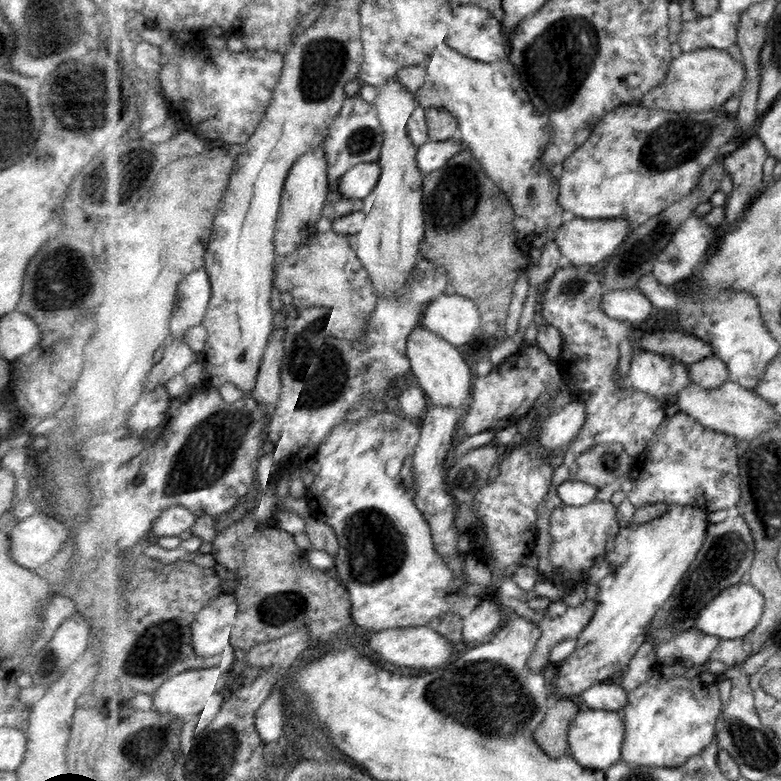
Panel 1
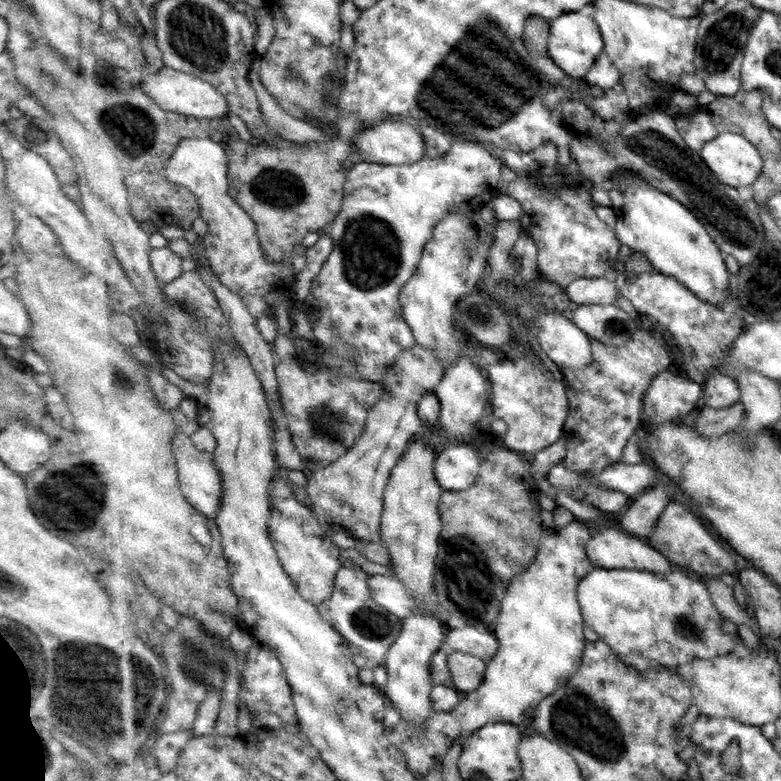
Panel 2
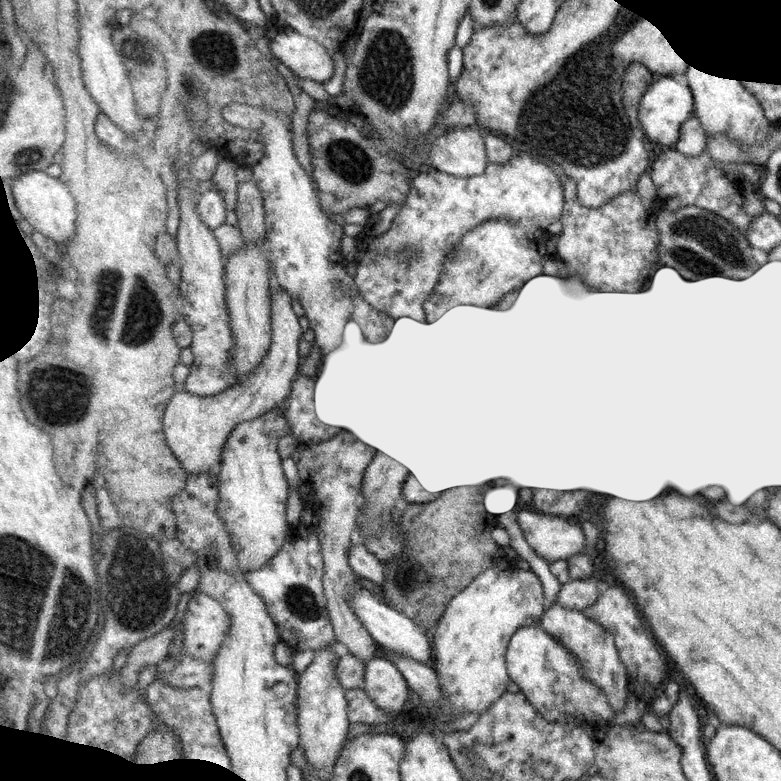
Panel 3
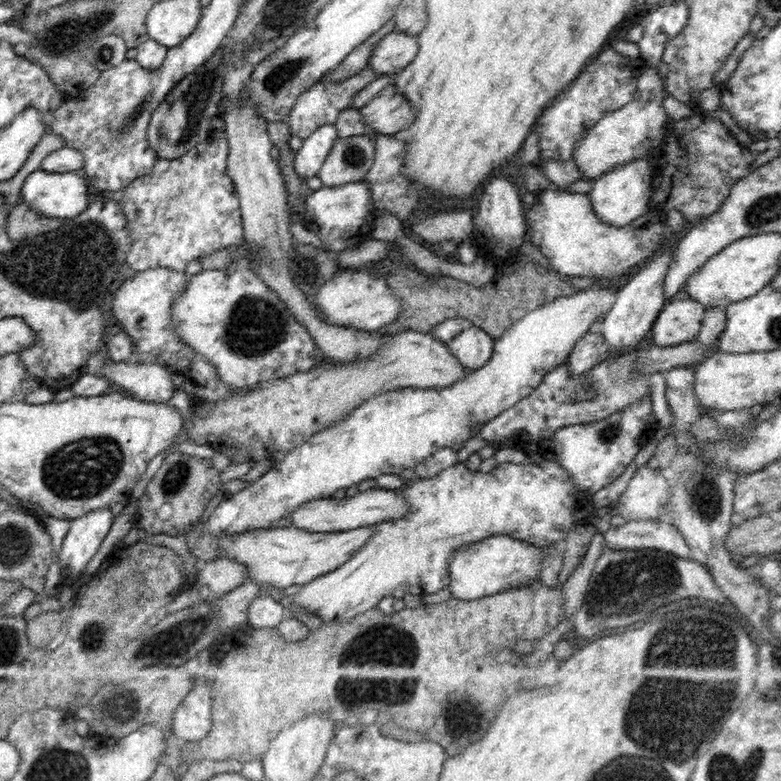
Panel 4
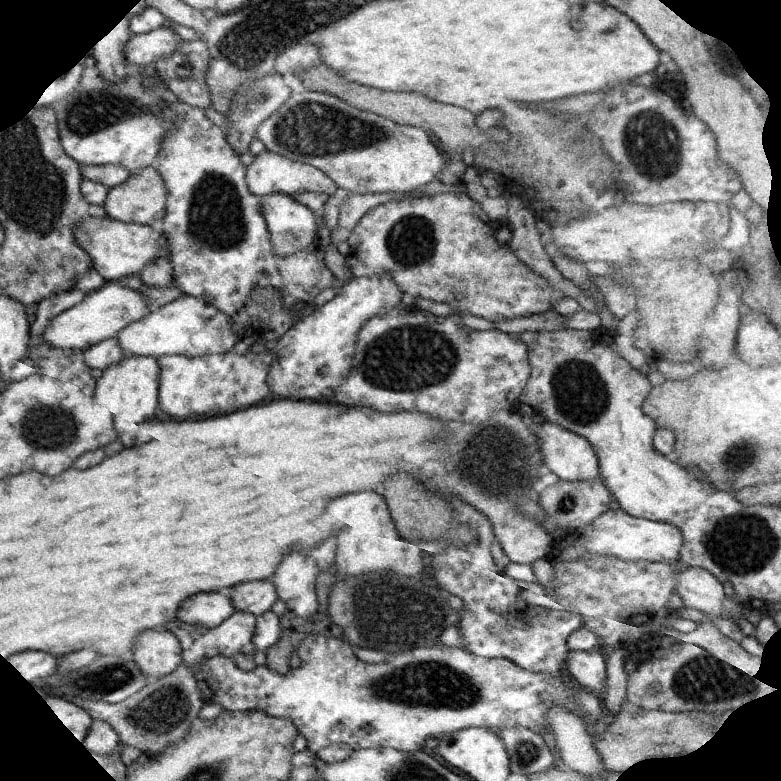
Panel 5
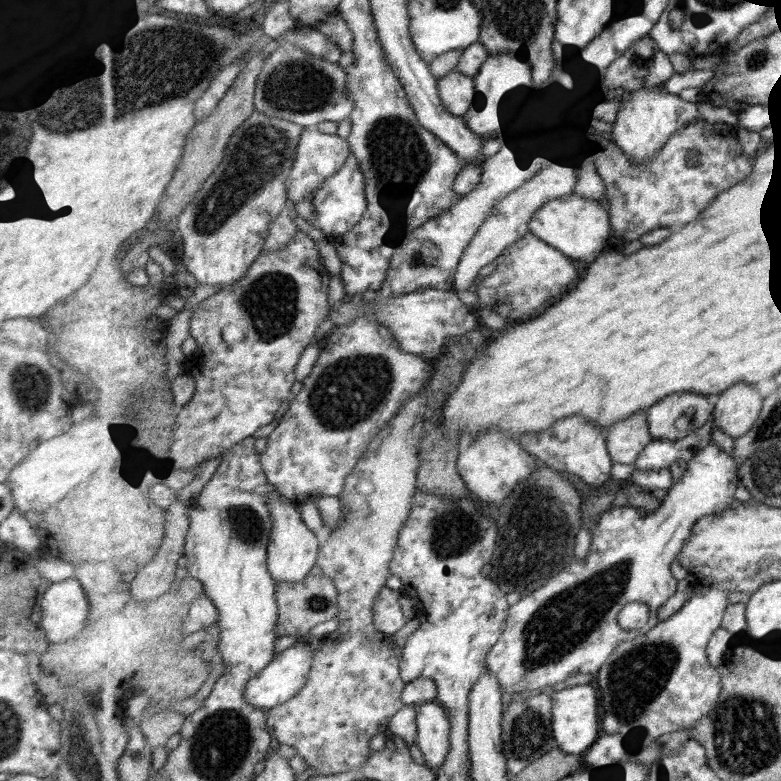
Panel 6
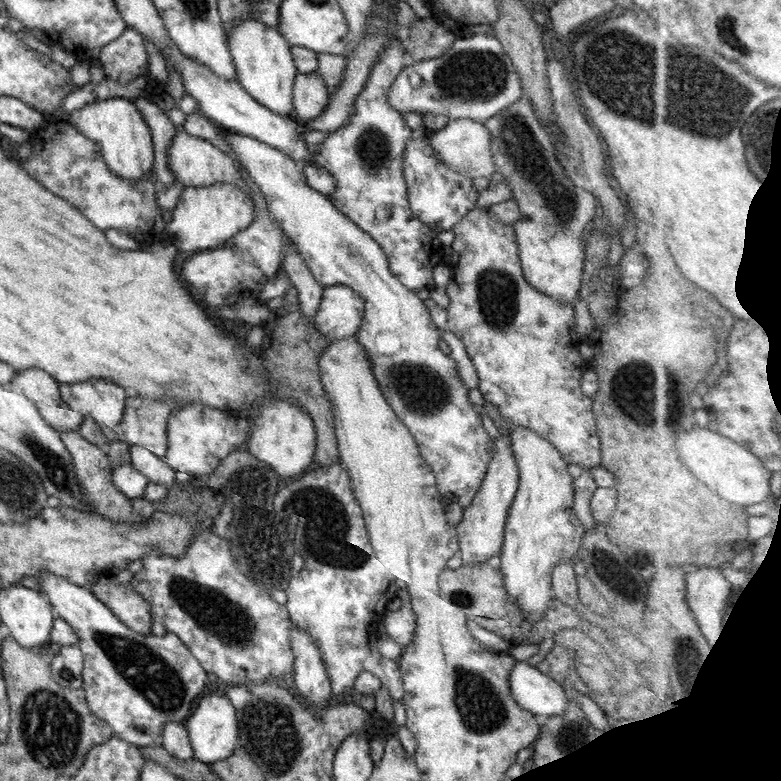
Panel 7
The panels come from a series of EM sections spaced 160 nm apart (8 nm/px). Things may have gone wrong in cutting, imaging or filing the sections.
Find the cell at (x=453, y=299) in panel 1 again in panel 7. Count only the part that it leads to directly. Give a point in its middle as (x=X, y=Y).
(x=341, y=310)

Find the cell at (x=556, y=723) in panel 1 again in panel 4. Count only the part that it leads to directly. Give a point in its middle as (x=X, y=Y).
(x=21, y=223)

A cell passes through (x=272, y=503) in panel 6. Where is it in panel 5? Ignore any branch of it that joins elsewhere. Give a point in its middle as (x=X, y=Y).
(x=570, y=456)

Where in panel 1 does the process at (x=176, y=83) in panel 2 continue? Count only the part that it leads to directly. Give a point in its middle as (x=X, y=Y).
(x=189, y=694)

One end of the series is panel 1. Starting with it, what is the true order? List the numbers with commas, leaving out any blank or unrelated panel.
1, 2, 3, 4, 7, 6, 5

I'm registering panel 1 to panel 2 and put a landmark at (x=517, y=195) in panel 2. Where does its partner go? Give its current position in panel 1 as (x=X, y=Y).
(x=523, y=591)

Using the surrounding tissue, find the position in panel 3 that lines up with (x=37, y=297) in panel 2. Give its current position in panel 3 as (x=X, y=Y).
(x=80, y=198)

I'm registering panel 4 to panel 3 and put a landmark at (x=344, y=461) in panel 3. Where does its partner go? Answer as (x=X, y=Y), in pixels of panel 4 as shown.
(x=470, y=419)

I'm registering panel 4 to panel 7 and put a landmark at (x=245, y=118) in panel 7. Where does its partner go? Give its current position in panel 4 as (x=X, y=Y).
(x=658, y=258)

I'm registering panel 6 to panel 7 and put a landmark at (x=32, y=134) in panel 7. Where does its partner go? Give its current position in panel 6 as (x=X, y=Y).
(x=736, y=139)

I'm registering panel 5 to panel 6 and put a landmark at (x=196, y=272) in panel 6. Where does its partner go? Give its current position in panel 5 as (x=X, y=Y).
(x=445, y=169)

